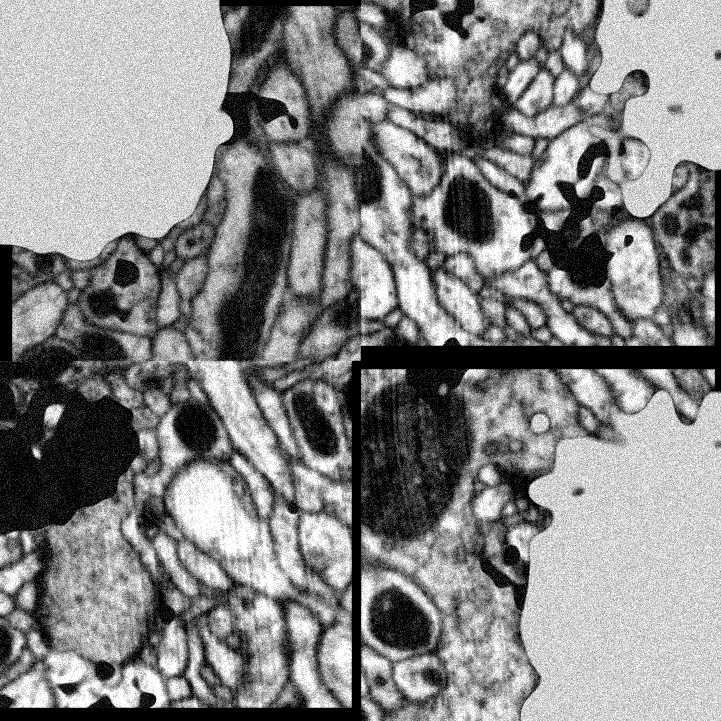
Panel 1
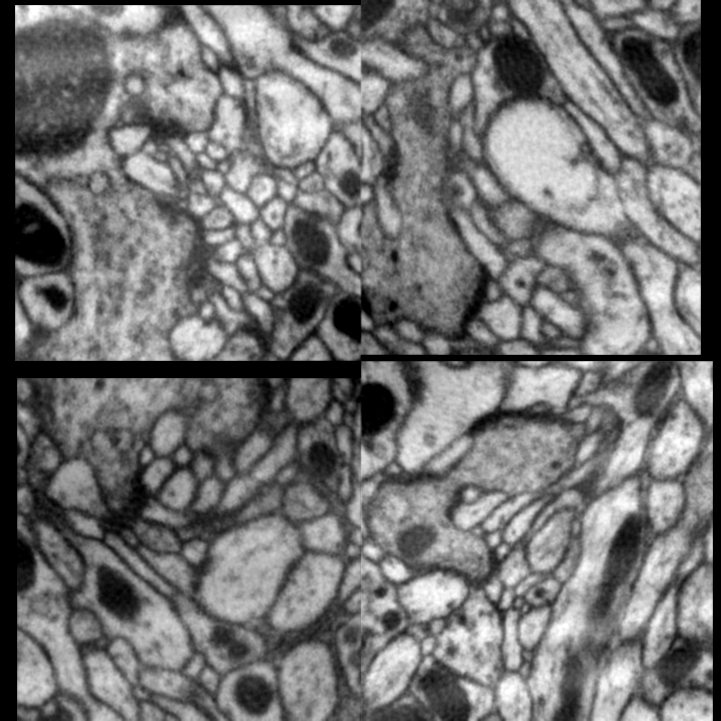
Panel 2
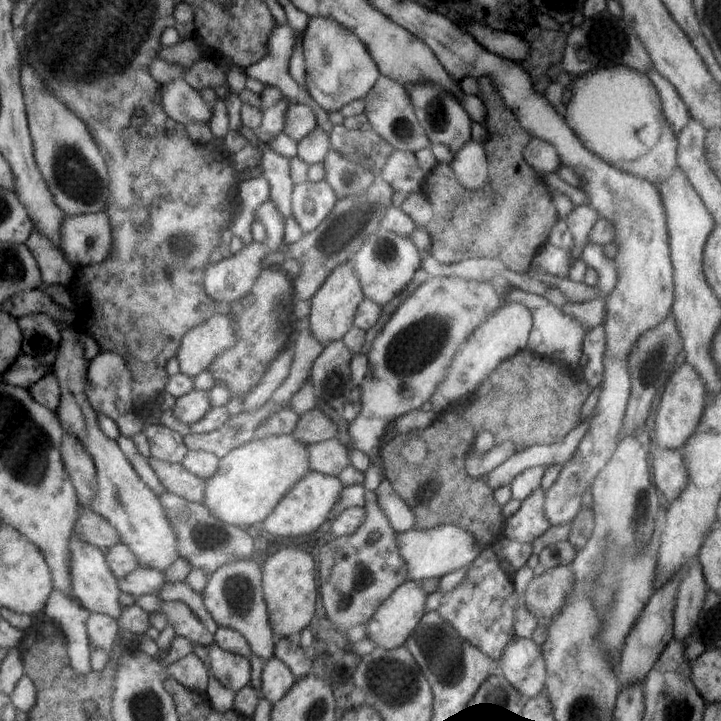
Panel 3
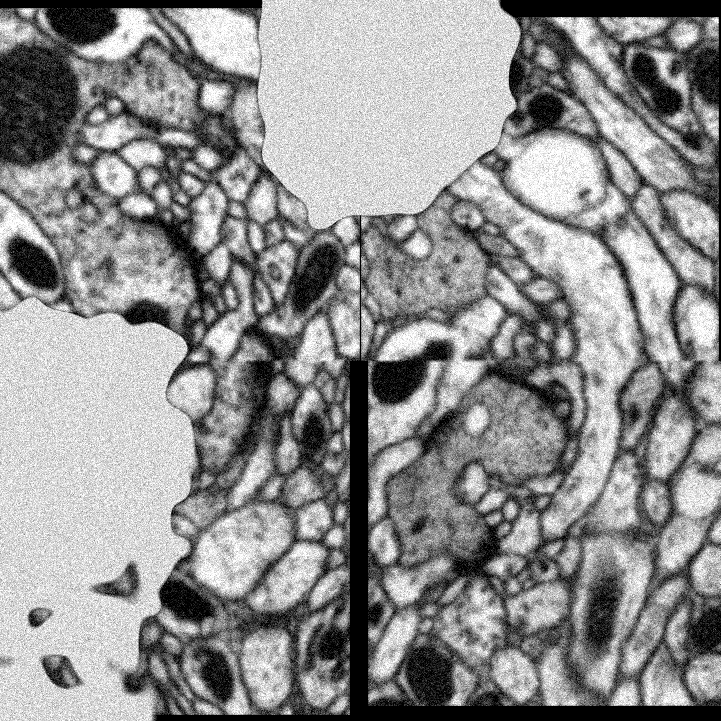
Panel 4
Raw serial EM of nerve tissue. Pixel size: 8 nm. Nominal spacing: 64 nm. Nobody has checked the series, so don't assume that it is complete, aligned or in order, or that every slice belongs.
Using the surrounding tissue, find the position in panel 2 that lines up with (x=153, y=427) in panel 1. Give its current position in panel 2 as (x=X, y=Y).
(x=469, y=64)

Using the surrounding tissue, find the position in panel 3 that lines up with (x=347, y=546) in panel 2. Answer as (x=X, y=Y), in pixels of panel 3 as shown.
(x=340, y=468)

